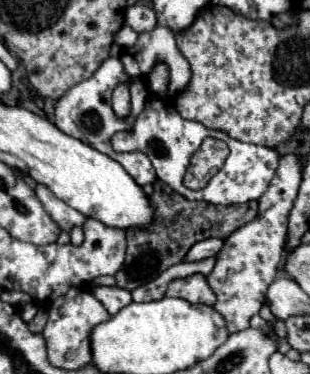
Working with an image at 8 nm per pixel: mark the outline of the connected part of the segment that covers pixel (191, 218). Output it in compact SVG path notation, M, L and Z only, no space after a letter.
M163 181L153 183L151 203L155 207L155 223L147 231L127 229L127 257L123 267L115 273L115 287L133 291L139 285L155 279L161 271L177 265L185 259L187 251L203 239L219 237L227 239L233 231L253 221L257 215L257 201L249 201L243 205L213 205L205 201L189 201L177 191L173 191Z

